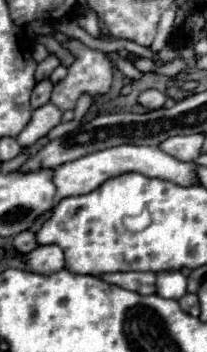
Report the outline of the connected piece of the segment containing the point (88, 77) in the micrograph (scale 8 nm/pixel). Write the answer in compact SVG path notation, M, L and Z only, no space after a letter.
M80 40L66 42L66 48L76 56L74 64L68 68L64 80L60 80L54 90L50 102L56 104L62 112L74 110L78 98L82 94L102 96L110 90L110 60L106 54L98 50L90 50Z

